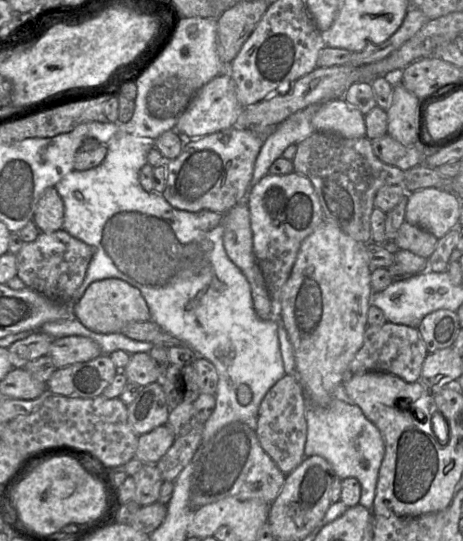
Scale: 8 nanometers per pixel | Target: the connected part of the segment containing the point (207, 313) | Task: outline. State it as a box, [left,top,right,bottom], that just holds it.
[54,131,296,445]

